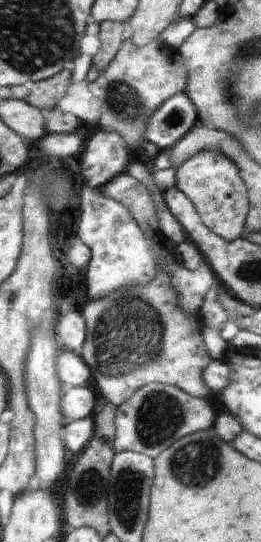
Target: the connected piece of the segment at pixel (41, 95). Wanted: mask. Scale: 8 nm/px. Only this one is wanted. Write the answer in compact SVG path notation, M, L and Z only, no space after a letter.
M62 69L58 74L30 84L30 94L28 94L28 104L43 110L52 110L61 98L64 98L72 80L72 72Z

